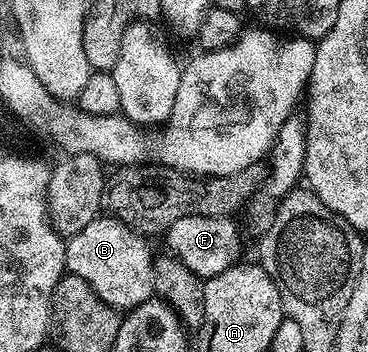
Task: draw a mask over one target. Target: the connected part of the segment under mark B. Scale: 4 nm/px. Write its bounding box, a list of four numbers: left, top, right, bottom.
[65,215,154,311]

